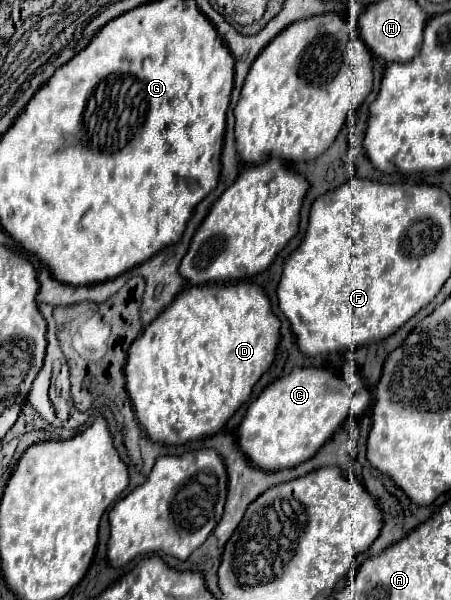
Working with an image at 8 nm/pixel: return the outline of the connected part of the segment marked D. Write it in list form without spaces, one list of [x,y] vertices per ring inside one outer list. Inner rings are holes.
[[[240,281],[240,283],[210,283],[210,285],[196,285],[196,287],[188,287],[184,289],[144,331],[142,335],[132,343],[130,353],[128,353],[128,363],[124,367],[126,373],[126,389],[130,391],[132,397],[132,405],[136,411],[136,419],[142,425],[142,429],[148,433],[148,437],[152,437],[152,441],[164,443],[164,445],[182,445],[188,441],[196,441],[202,437],[208,437],[212,433],[218,433],[226,421],[240,409],[240,405],[250,397],[252,387],[256,385],[256,381],[270,369],[274,357],[276,357],[276,347],[280,343],[280,321],[278,317],[272,313],[270,301],[264,293],[264,289],[260,285],[252,285],[248,281]]]

